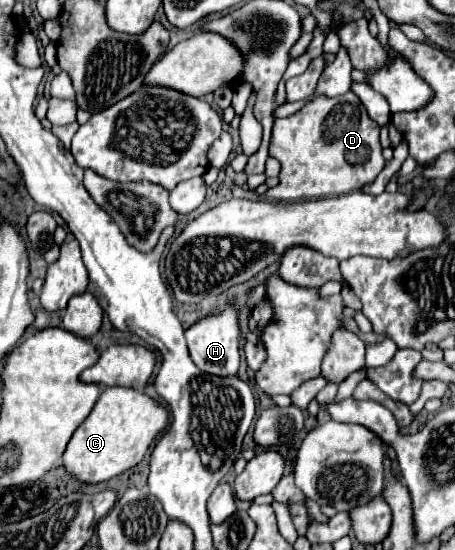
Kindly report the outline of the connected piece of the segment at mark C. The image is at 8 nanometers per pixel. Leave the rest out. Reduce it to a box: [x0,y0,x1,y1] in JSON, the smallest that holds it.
[62,387,168,483]

